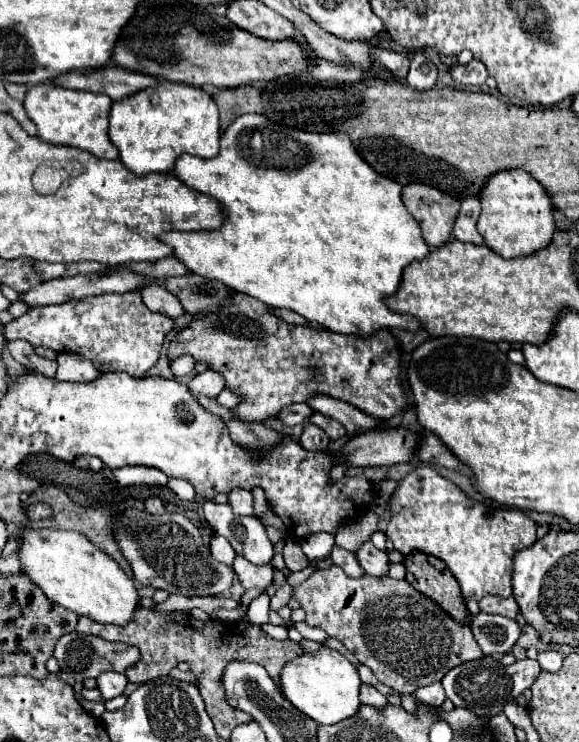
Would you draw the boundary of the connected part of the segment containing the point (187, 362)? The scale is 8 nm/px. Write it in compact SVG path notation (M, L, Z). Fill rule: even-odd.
M182 355L182 357L178 357L178 359L174 359L172 361L172 365L170 365L170 369L172 369L172 373L174 373L174 377L182 377L182 375L190 375L192 373L192 369L194 369L194 359L192 357L188 357L188 355Z

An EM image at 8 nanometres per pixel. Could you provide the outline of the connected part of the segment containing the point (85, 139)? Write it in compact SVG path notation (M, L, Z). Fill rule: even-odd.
M46 83L32 85L24 97L24 109L38 127L38 137L46 143L60 143L80 147L98 159L116 159L118 151L108 139L108 113L112 99L88 91L74 91L64 87L52 87Z

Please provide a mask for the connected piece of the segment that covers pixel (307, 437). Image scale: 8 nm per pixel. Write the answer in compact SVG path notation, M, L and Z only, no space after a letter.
M308 423L304 427L304 433L300 435L300 445L308 451L326 451L328 449L328 437L324 431L320 431L314 423Z

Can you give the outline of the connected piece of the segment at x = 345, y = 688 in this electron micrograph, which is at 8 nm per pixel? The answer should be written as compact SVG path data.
M320 647L314 653L302 653L280 671L282 695L304 715L314 719L318 725L334 725L342 719L348 719L360 707L358 689L360 679L354 665L338 651Z

